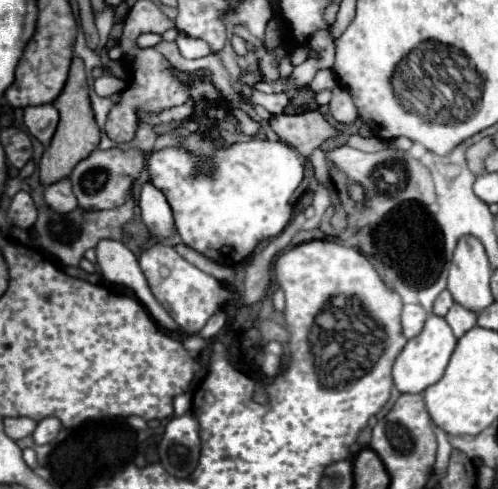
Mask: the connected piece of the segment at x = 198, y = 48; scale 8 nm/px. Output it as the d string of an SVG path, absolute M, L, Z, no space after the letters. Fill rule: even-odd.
M183 33L177 37L177 45L181 55L187 59L195 59L211 53L211 47L203 39L191 39L189 35L183 35Z

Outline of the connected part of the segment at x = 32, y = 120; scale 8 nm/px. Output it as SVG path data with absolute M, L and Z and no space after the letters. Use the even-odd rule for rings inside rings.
M53 105L47 107L27 107L25 109L25 125L29 129L29 133L39 139L45 147L49 145L55 127L59 121L59 113Z

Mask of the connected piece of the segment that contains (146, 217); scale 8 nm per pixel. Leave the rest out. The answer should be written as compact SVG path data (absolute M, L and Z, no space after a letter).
M151 181L141 185L139 209L141 209L141 219L151 231L155 241L159 237L167 237L173 233L175 225L173 225L173 213L167 203L167 197Z

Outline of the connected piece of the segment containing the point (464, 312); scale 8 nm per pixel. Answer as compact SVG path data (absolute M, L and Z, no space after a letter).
M455 303L455 305L451 307L451 311L445 315L445 319L447 319L447 323L451 325L451 329L453 329L453 333L455 333L457 337L465 335L471 327L477 325L477 313L471 311L471 309L465 309L465 307L459 305L459 303Z

